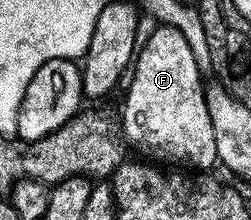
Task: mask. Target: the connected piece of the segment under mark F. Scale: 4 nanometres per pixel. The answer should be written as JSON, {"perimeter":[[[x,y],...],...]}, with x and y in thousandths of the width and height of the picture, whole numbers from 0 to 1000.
{"perimeter":[[[622,109],[594,159],[594,195],[546,227],[534,264],[530,327],[518,336],[522,391],[490,459],[482,582],[510,664],[542,659],[622,736],[661,741],[681,759],[741,759],[761,777],[841,777],[841,764],[861,764],[873,723],[865,632],[849,632],[849,559],[833,541],[817,364],[809,368],[817,350],[785,305],[785,227],[761,200],[765,173],[721,159],[705,123]]]}

